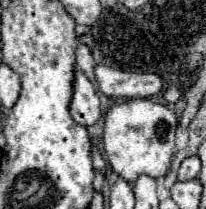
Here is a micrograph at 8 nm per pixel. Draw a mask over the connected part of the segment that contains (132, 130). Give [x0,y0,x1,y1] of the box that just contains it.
[102,98,178,184]

